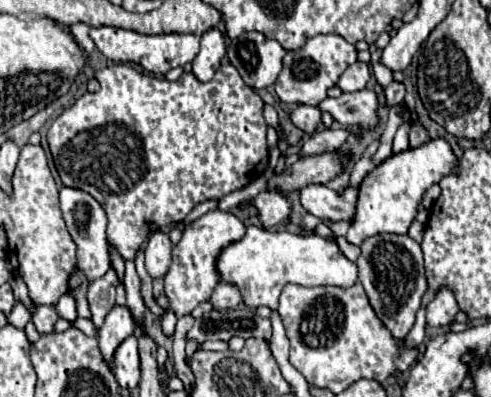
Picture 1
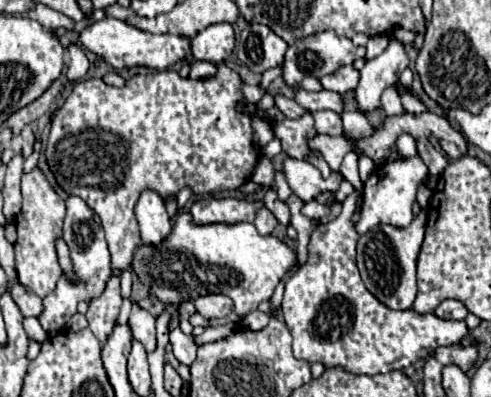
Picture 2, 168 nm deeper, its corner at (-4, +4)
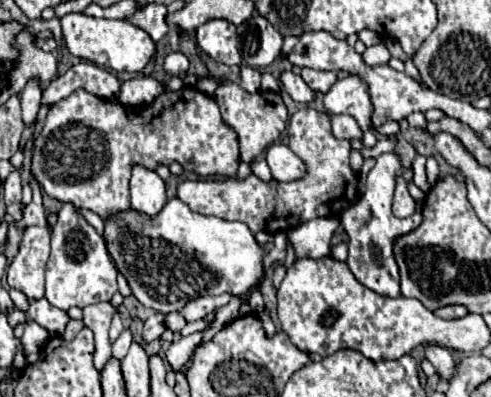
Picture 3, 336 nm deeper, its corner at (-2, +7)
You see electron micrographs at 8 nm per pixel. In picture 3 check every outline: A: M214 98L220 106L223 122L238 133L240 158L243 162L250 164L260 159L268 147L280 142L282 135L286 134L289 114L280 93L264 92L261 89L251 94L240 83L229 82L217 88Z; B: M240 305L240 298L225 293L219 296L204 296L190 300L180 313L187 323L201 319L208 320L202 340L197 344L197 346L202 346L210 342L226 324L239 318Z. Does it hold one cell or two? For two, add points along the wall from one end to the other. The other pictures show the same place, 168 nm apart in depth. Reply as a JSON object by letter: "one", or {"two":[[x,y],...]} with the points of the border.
{"A":"one","B":{"two":[[233,297],[222,305],[209,320]]}}

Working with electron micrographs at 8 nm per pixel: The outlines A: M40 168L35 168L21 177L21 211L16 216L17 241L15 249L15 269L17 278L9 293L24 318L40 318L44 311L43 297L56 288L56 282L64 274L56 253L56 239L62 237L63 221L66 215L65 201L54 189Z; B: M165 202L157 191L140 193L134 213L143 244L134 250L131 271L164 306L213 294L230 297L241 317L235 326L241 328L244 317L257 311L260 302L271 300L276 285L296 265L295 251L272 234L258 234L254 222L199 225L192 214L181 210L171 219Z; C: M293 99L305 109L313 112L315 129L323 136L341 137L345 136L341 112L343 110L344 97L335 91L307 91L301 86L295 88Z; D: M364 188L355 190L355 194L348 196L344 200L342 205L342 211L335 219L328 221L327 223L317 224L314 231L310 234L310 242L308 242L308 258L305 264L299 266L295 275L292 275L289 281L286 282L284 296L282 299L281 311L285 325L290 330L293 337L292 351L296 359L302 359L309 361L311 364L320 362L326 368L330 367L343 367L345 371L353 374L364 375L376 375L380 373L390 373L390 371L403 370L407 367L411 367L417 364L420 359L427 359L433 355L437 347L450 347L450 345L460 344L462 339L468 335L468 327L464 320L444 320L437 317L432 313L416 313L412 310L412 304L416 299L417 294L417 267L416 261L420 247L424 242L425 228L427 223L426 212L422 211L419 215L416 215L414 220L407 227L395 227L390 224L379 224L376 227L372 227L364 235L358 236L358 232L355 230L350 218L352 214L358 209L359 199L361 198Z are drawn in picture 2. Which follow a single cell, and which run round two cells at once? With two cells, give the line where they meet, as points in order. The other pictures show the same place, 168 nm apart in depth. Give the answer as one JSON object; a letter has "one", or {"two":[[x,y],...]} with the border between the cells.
{"A":{"two":[[16,281],[29,289],[42,298]]},"B":{"two":[[172,219],[171,229],[166,238],[156,244],[143,244]]},"C":{"two":[[313,112],[320,109],[329,109],[340,113]]},"D":{"two":[[359,236],[355,245],[355,260],[357,271],[363,284],[389,308],[410,308]]}}

